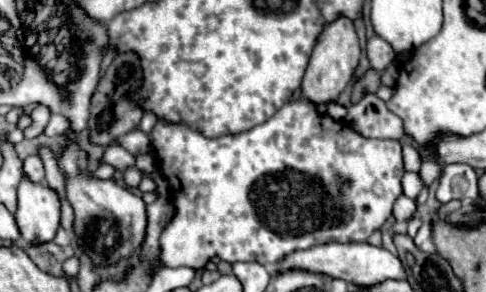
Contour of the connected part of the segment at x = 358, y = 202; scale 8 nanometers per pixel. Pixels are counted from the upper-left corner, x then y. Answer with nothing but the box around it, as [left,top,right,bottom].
[151,99,405,269]

